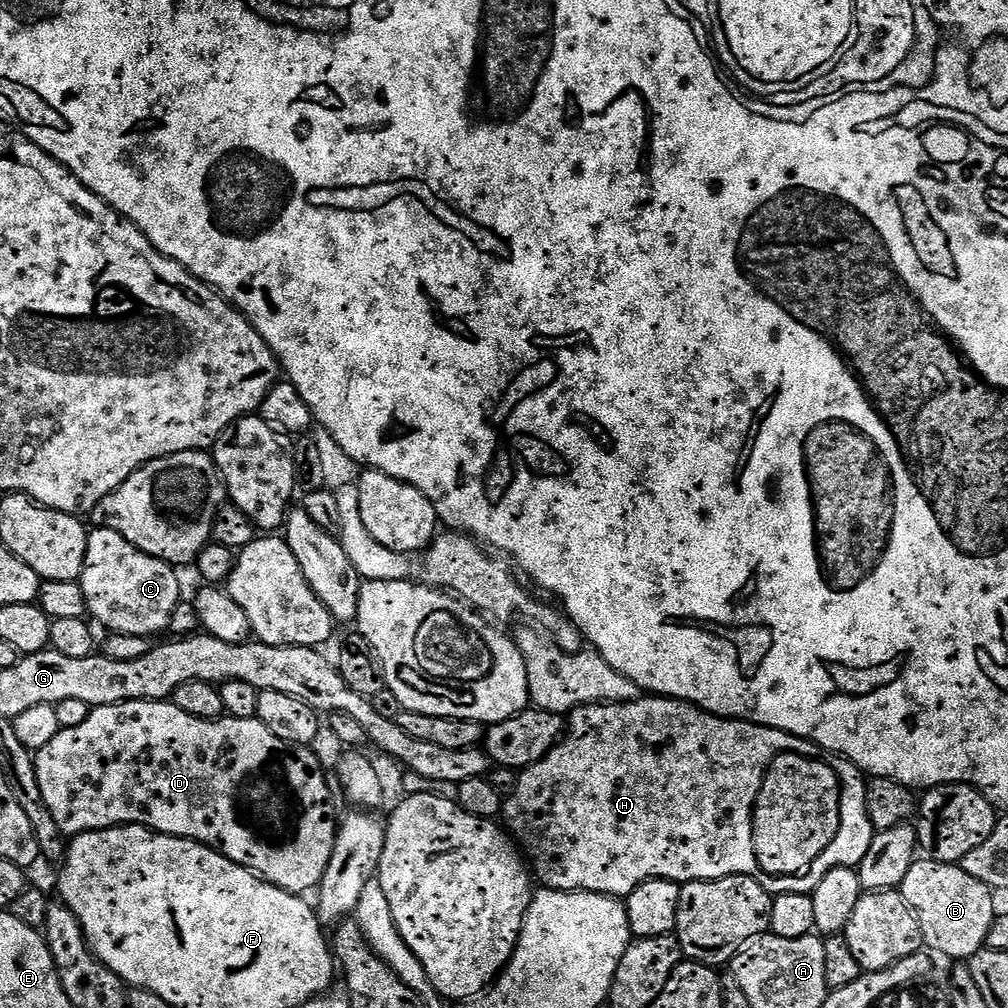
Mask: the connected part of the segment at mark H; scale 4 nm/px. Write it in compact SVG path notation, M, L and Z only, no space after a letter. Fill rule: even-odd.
M648 694L643 698L586 704L582 708L573 708L566 720L566 735L563 739L540 761L523 769L519 773L520 781L517 782L516 789L509 796L507 793L502 804L503 823L522 849L523 855L530 861L535 879L539 883L541 880L545 889L566 893L600 893L604 896L626 898L647 880L671 880L683 886L691 880L717 880L729 876L730 870L726 866L724 856L718 856L718 844L708 844L708 838L710 834L716 834L722 828L722 812L730 812L722 810L724 804L742 804L742 800L758 798L760 783L764 780L764 773L771 760L778 755L778 748L768 744L760 752L758 745L747 740L747 736L761 735L759 724L752 724L748 720L734 720L727 716L715 716L686 700L674 700L657 694Z

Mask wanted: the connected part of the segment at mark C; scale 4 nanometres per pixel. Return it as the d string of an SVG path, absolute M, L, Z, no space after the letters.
M96 526L88 533L78 590L84 595L87 615L108 628L109 633L152 638L155 632L167 630L176 612L176 603L180 600L180 580L176 572L165 560L154 558L126 542L122 534Z

